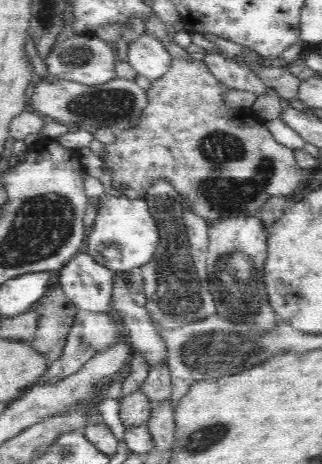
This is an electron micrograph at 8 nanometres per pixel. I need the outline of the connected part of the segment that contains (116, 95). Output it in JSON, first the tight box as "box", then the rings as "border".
{"box":[27,74,149,136],"border":[[[49,74],[34,86],[33,94],[29,98],[27,110],[41,112],[74,129],[87,130],[94,134],[102,128],[113,129],[117,136],[121,131],[132,129],[139,121],[142,110],[149,102],[148,92],[139,87],[134,80],[115,78],[100,85],[84,85],[78,82],[65,82],[57,76]]]}

